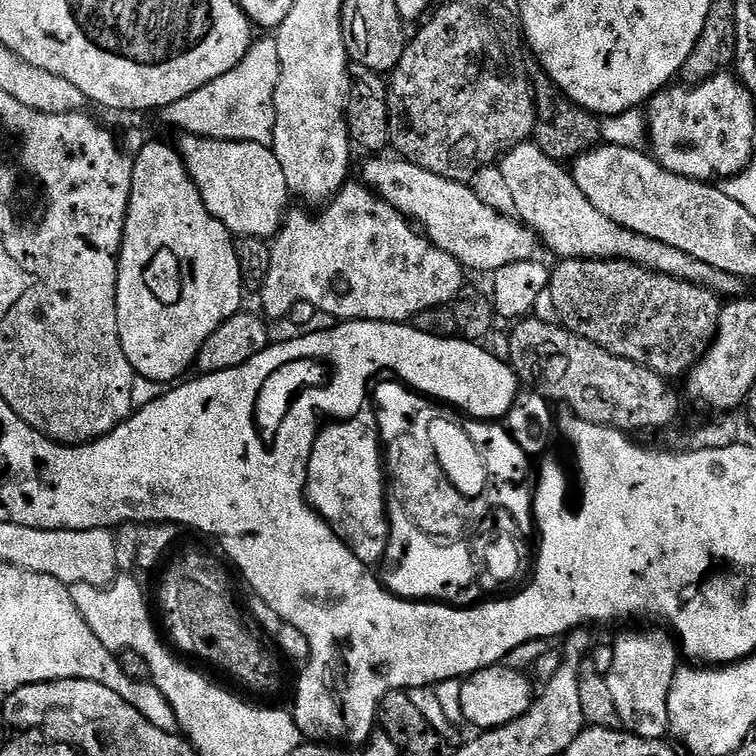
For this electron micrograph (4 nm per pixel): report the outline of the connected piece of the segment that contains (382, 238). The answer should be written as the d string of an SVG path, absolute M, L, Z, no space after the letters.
M349 182L344 185L343 190L338 193L333 200L328 201L319 209L315 216L312 212L289 211L281 229L276 233L271 241L272 258L270 260L270 270L264 276L264 282L259 289L260 304L263 315L269 321L284 320L289 310L298 302L310 302L315 306L316 311L324 312L327 316L333 316L337 322L347 322L349 320L381 320L384 324L403 324L411 321L411 316L416 316L419 312L424 312L427 308L440 308L443 304L451 305L457 299L461 289L465 287L465 269L450 254L446 254L437 244L433 244L427 236L421 234L394 206L387 204L381 196L377 196L367 184L363 182Z

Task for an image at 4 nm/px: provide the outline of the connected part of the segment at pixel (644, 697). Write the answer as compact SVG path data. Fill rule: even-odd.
M664 632L622 633L612 648L612 669L606 672L619 719L647 740L661 739L668 732L668 695L678 671L677 641Z

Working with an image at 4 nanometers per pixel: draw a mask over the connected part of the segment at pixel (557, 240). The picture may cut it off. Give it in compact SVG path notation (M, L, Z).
M525 142L519 144L517 148L511 148L499 161L498 167L502 170L502 178L506 178L510 190L514 194L515 215L531 228L543 243L545 240L549 250L557 252L557 257L577 260L606 260L609 258L631 260L634 264L641 264L644 268L655 268L656 271L665 273L667 276L674 276L679 280L689 280L691 284L702 284L724 298L739 297L743 293L740 291L746 287L745 281L741 277L730 272L720 272L719 269L711 268L706 262L702 262L666 242L652 240L651 237L643 236L608 218L602 210L598 210L594 206L594 202L590 202L590 198L586 198L586 194L582 194L582 190L578 190L576 179L572 177L571 171L563 163L547 157L536 143Z

